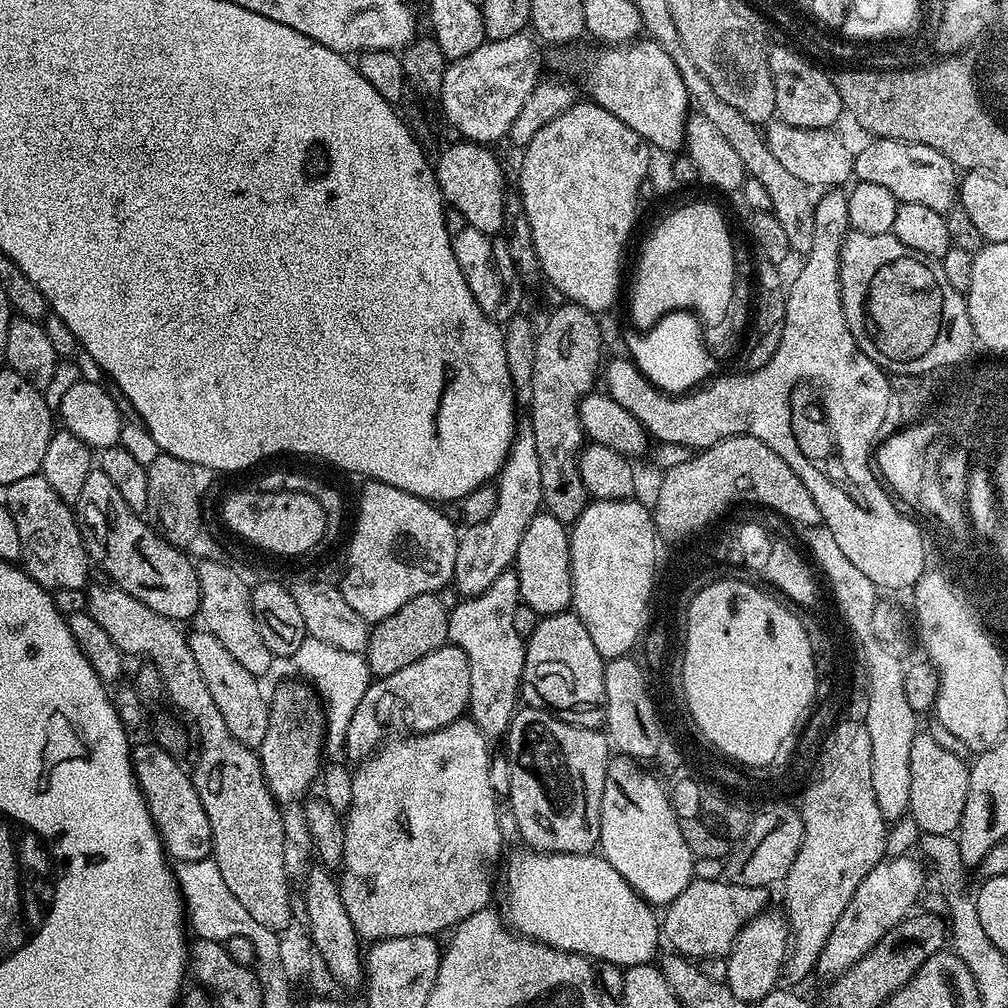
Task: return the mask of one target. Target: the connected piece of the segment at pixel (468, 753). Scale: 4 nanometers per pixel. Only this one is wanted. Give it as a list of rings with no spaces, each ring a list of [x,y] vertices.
[[[461,718],[433,732],[404,734],[399,738],[389,739],[353,771],[354,796],[350,802],[350,810],[343,817],[344,863],[338,872],[338,883],[346,914],[350,914],[350,922],[354,922],[354,930],[361,941],[375,942],[403,936],[436,936],[440,932],[447,933],[466,918],[470,918],[470,914],[493,903],[492,876],[488,871],[499,858],[500,847],[505,847],[506,841],[498,828],[498,801],[496,802],[496,788],[492,785],[492,760],[488,757],[488,745],[489,738],[475,722],[471,718]]]

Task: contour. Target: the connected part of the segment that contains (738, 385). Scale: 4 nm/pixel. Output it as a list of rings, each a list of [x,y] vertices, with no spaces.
[[[828,190],[821,196],[824,197],[815,201],[814,246],[806,253],[808,261],[801,266],[792,285],[787,285],[782,338],[778,350],[774,350],[774,358],[770,358],[766,366],[745,371],[745,376],[713,379],[691,394],[669,394],[641,375],[631,359],[623,358],[603,365],[602,384],[604,380],[606,395],[628,410],[649,437],[661,444],[677,443],[699,450],[714,446],[727,436],[753,436],[766,442],[766,446],[802,478],[802,486],[810,490],[810,498],[814,498],[814,506],[818,506],[823,527],[834,534],[834,542],[838,542],[842,554],[846,554],[877,589],[907,590],[915,586],[926,571],[920,528],[896,509],[897,501],[870,463],[878,440],[876,435],[893,407],[894,388],[890,382],[888,385],[889,373],[858,346],[842,310],[840,246],[850,231],[848,197],[840,190]]]

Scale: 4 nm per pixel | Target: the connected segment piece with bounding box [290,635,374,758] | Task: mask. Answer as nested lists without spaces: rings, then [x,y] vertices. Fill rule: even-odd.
[[[304,637],[302,646],[290,657],[291,663],[296,663],[296,668],[301,677],[316,689],[324,709],[324,752],[332,758],[340,758],[345,755],[344,743],[346,742],[346,730],[350,730],[350,718],[354,718],[354,710],[358,710],[358,702],[362,702],[366,690],[373,682],[373,674],[368,669],[367,659],[361,653],[350,650],[338,650],[338,646],[330,646],[330,642],[322,642],[322,638]]]

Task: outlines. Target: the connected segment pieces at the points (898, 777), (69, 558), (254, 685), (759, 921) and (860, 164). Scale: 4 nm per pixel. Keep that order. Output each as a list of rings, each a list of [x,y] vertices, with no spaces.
[[[866,694],[866,704],[868,713],[863,713],[862,719],[870,730],[874,798],[878,798],[878,810],[882,810],[885,821],[893,822],[908,812],[904,800],[910,802],[910,746],[918,731],[918,714],[902,698],[876,698],[876,694]]]
[[[41,473],[20,478],[7,485],[5,492],[4,502],[18,529],[22,545],[20,562],[27,575],[51,592],[81,587],[82,590],[89,583],[90,561],[71,505],[58,498]]]
[[[205,628],[198,632],[190,632],[188,645],[194,662],[198,662],[198,670],[202,670],[202,678],[206,682],[206,690],[210,690],[210,698],[214,698],[214,706],[218,706],[218,714],[222,714],[222,722],[226,722],[226,730],[242,746],[253,750],[259,749],[262,738],[266,738],[268,729],[268,706],[270,703],[266,692],[260,689],[261,681],[250,670],[246,670],[227,652],[226,646]]]
[[[765,910],[752,919],[749,924],[736,935],[732,944],[732,951],[728,953],[728,988],[734,998],[742,998],[749,1006],[759,1005],[766,994],[781,983],[784,971],[784,957],[790,947],[790,933],[787,919],[779,911]]]
[[[872,138],[867,142],[869,144],[861,152],[857,151],[852,161],[857,181],[878,182],[878,186],[886,186],[886,190],[890,190],[899,203],[918,202],[918,206],[930,206],[930,210],[945,214],[957,203],[958,169],[946,154],[930,146],[901,140]]]

